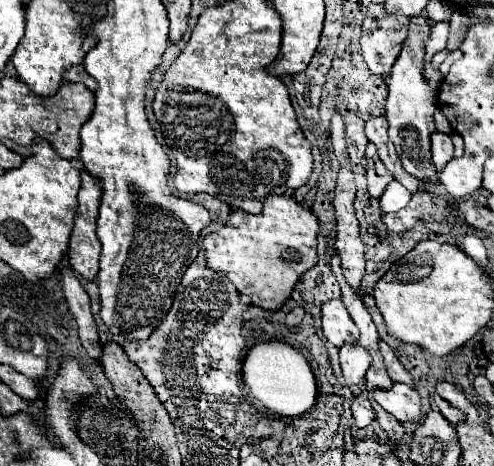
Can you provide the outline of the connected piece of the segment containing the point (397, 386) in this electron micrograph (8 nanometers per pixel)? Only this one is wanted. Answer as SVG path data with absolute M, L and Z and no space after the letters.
M393 382L391 388L371 390L371 396L383 410L393 414L399 422L419 420L421 418L421 398L407 384Z

